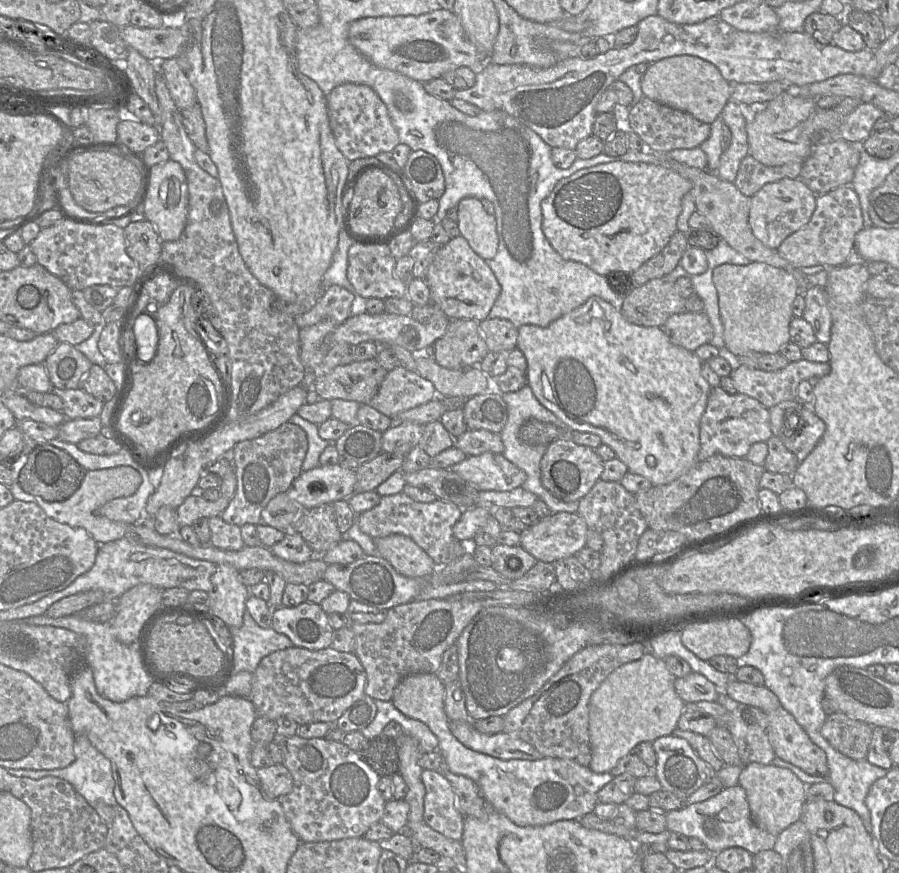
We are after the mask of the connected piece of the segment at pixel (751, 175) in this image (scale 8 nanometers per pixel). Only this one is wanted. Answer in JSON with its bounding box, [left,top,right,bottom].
[733,155,804,198]

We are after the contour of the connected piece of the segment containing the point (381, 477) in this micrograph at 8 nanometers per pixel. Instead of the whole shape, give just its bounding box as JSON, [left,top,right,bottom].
[355,452,404,492]

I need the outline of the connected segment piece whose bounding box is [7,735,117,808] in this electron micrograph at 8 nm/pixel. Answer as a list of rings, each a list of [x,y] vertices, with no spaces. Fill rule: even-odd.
[[[75,735],[74,742],[75,760],[66,768],[51,770],[32,769],[7,769],[16,777],[28,777],[31,779],[41,779],[46,776],[54,776],[69,782],[74,789],[82,795],[93,807],[97,804],[107,804],[114,807],[117,801],[114,796],[115,779],[112,774],[111,762],[100,751],[98,751],[85,735]]]

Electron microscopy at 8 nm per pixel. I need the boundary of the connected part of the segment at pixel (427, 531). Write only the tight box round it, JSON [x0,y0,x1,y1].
[356,492,467,568]

